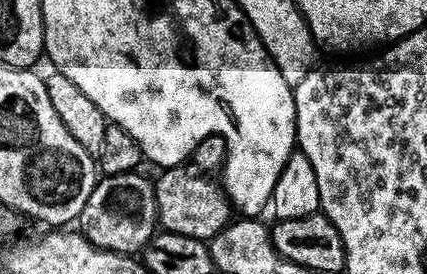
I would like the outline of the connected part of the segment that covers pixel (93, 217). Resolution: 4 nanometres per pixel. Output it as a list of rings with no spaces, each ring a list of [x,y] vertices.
[[[136,170],[112,176],[100,175],[96,179],[93,194],[89,194],[77,221],[78,231],[93,247],[122,256],[135,256],[142,253],[143,247],[155,235],[159,223],[155,186],[141,173]]]

